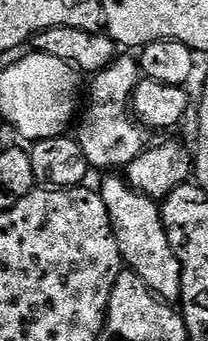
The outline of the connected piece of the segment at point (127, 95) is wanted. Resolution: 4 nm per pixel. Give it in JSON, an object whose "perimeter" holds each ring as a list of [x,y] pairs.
{"perimeter":[[[132,55],[117,56],[116,60],[110,63],[110,67],[91,74],[89,81],[92,82],[89,85],[87,82],[86,100],[79,110],[74,136],[93,170],[123,170],[148,148],[150,144],[149,130],[132,114],[134,87],[141,79],[139,60]]]}

